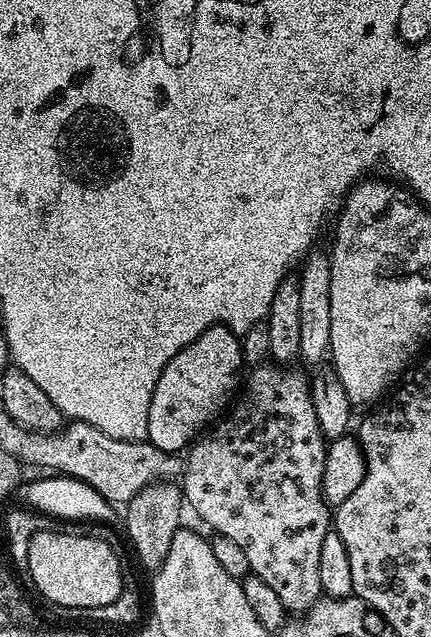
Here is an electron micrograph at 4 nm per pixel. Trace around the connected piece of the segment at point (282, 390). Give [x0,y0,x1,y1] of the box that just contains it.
[182,362,334,614]

